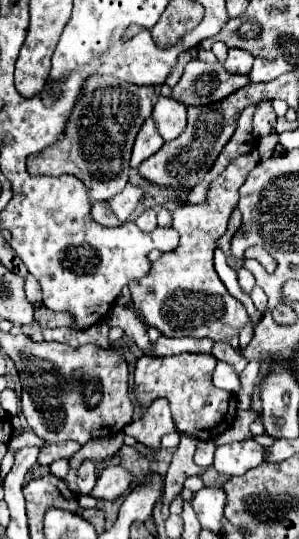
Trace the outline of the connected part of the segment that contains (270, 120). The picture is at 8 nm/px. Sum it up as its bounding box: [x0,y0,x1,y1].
[252,101,276,137]

